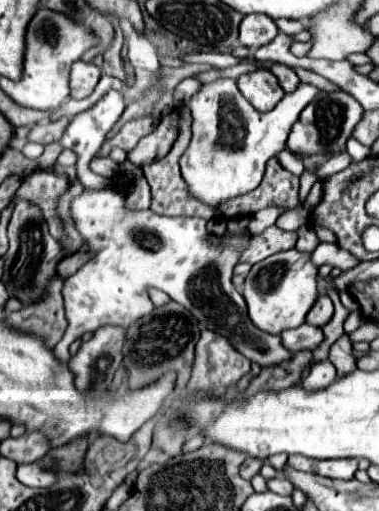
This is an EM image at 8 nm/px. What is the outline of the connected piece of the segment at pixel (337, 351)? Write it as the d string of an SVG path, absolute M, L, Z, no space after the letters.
M343 334L343 336L331 346L329 360L331 360L333 366L337 368L337 376L347 376L349 372L357 370L355 358L353 358L351 350L353 350L353 346L351 346L351 340L349 340L347 334Z

